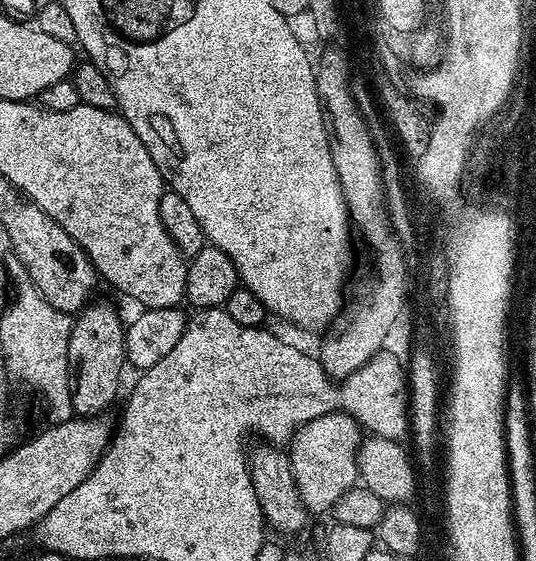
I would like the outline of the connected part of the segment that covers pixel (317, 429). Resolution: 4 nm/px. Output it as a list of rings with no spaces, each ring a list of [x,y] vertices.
[[[334,413],[315,417],[315,421],[307,421],[296,431],[287,447],[287,454],[291,461],[291,469],[295,473],[295,485],[299,485],[299,493],[303,497],[310,512],[332,512],[335,501],[343,497],[352,487],[358,486],[357,451],[363,442],[363,428],[356,419],[344,413]]]

